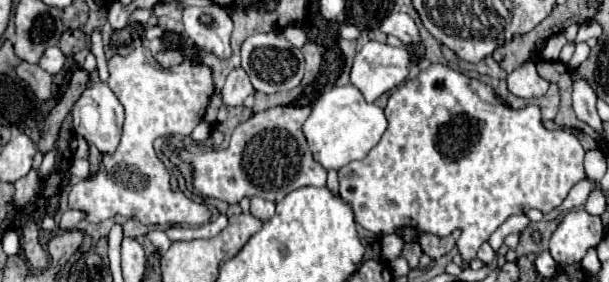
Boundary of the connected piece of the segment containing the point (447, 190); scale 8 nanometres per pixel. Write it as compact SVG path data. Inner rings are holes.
M435 63L425 71L417 80L407 81L391 93L384 108L389 121L385 135L365 159L351 161L339 169L339 195L353 205L355 221L375 235L389 235L401 227L417 227L417 231L445 237L455 229L461 229L459 253L469 265L469 261L475 259L477 249L507 217L515 215L517 209L527 213L535 207L549 213L559 207L571 187L585 179L585 153L579 139L569 129L545 129L537 105L513 109L499 99L491 85L457 73L441 63Z

